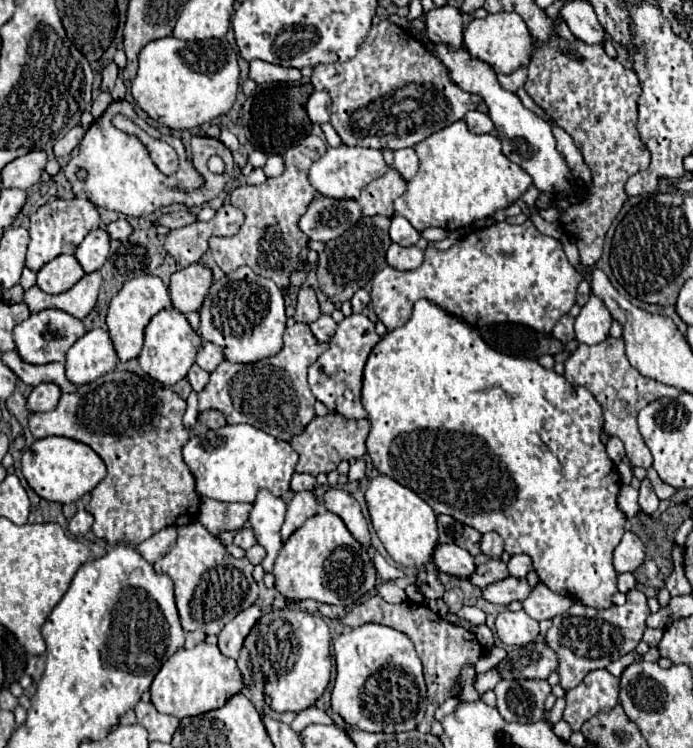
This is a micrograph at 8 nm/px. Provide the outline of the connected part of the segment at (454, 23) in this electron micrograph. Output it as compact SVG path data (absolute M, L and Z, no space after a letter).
M449 4L433 8L423 18L423 34L417 34L417 40L421 36L429 38L431 42L447 42L455 48L463 46L463 20L461 12Z

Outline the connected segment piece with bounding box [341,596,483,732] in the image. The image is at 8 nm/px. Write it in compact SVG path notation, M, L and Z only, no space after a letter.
M371 596L365 604L355 606L341 622L351 628L357 628L367 622L375 622L375 624L395 628L413 640L415 650L419 658L423 660L425 682L427 682L427 716L425 716L425 722L419 726L421 732L429 732L433 722L433 712L437 710L437 706L441 706L449 696L455 696L453 680L455 676L459 676L461 668L465 664L475 664L483 656L483 648L479 646L477 638L471 632L467 632L463 626L455 626L447 620L441 620L425 604L417 604L411 600L405 600L401 604L387 604L379 596Z

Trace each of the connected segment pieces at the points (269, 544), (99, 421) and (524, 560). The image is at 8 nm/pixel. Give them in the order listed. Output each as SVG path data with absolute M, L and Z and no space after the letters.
M259 490L253 502L253 510L249 514L253 532L259 544L267 550L267 556L261 563L265 572L272 572L275 558L283 546L279 530L285 520L285 510L287 510L287 504L281 498L273 496L269 490Z
M113 370L95 382L79 386L75 394L63 394L57 408L51 412L29 414L29 430L35 438L45 436L65 436L91 446L107 466L107 476L91 490L91 502L87 510L95 516L93 534L111 544L127 542L139 546L143 540L151 538L165 526L195 522L199 514L199 494L195 494L195 480L187 470L181 448L191 438L191 432L183 426L185 400L161 388L157 382L143 380L133 372Z
M525 554L511 556L511 560L509 560L509 564L507 564L507 570L509 570L509 576L525 578L527 572L531 570L531 558L527 558Z

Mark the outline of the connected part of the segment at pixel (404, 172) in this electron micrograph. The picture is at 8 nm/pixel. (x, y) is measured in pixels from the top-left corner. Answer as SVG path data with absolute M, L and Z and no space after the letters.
M403 148L395 152L393 170L397 170L405 182L409 182L417 174L417 168L419 168L419 160L413 148Z

